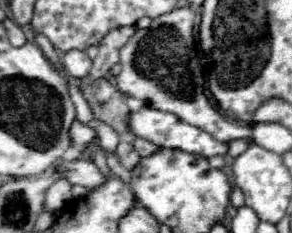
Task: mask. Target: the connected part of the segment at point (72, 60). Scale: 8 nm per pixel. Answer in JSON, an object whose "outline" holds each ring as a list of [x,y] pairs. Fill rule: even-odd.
{"outline":[[[70,50],[64,54],[64,68],[74,78],[84,78],[92,66],[92,60],[82,50]]]}

